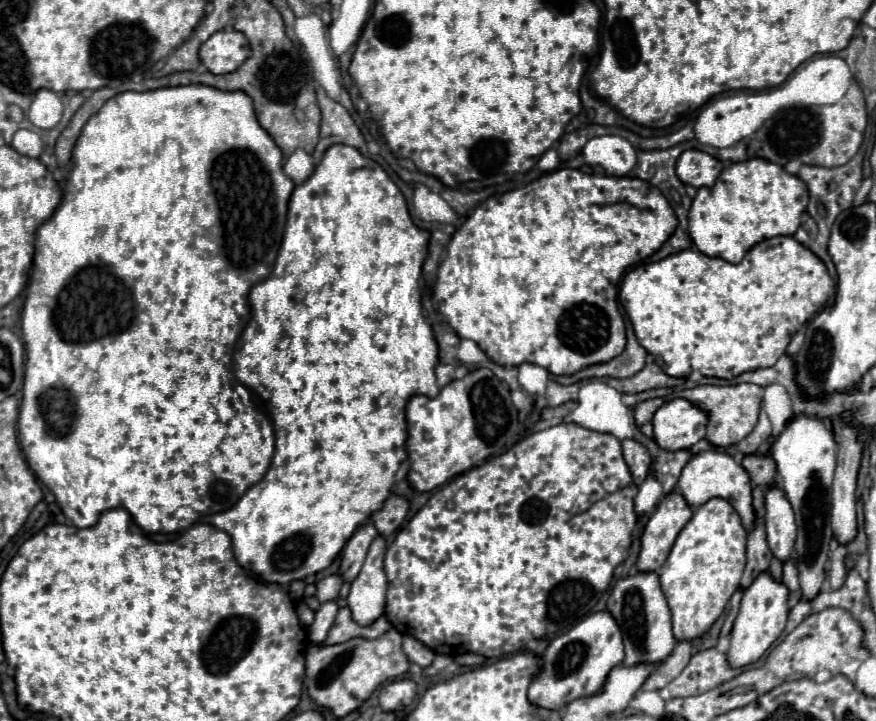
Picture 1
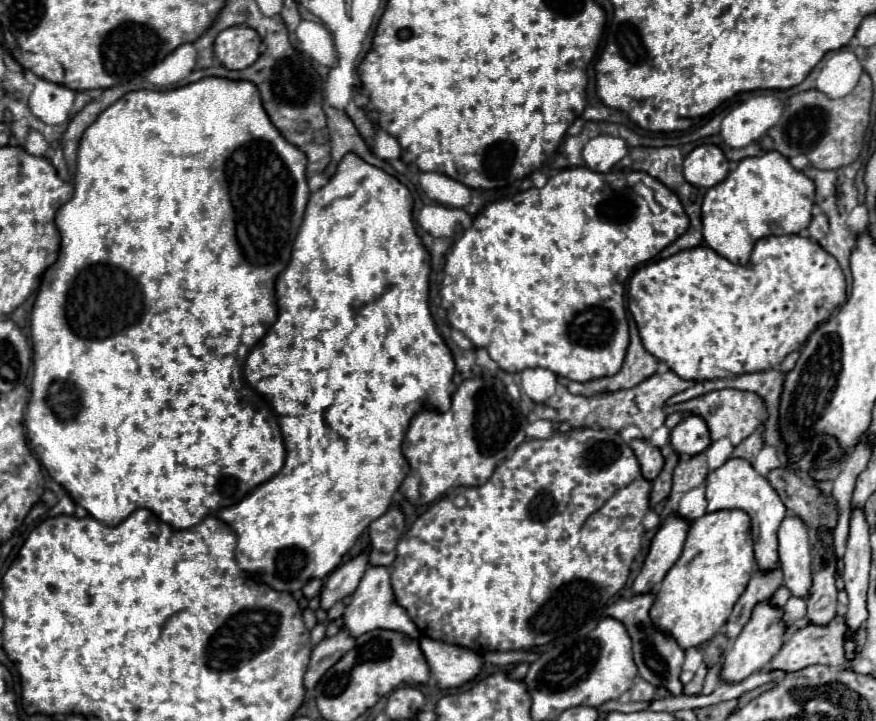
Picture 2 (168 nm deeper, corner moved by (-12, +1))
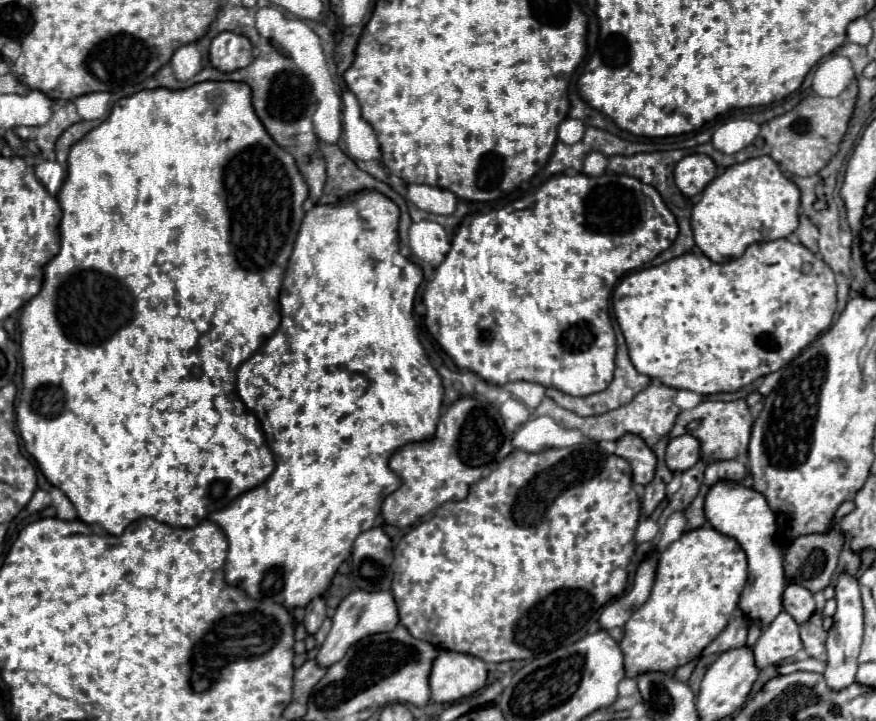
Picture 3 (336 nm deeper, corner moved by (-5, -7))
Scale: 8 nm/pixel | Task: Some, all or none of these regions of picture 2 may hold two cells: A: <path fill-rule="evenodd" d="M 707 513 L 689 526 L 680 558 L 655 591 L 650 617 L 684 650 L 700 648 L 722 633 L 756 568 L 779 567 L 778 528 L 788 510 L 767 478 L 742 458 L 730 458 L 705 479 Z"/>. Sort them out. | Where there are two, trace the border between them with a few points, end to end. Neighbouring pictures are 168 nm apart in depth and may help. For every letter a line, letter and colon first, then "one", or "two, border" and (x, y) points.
A: two, border (707, 512), (735, 507), (741, 508), (749, 516), (752, 548), (757, 567)

